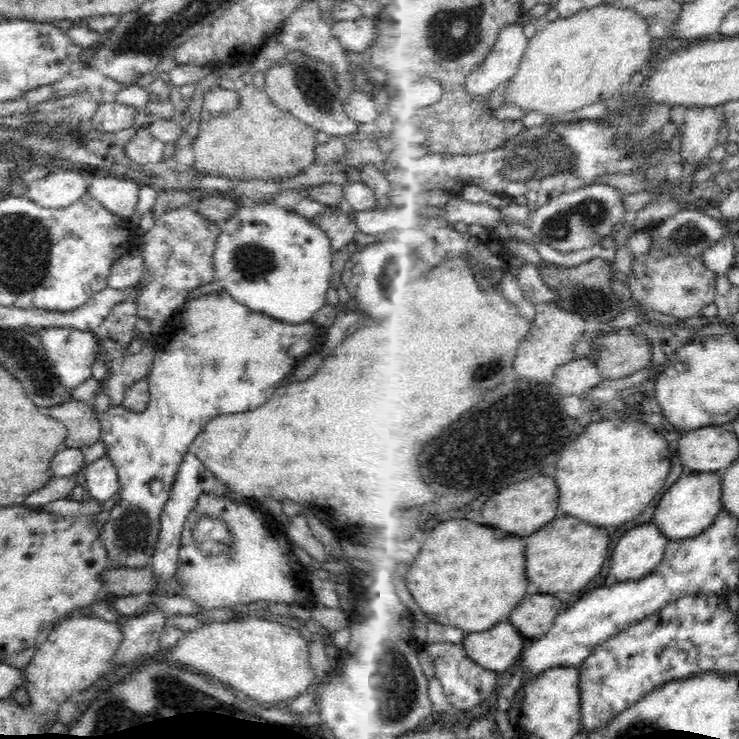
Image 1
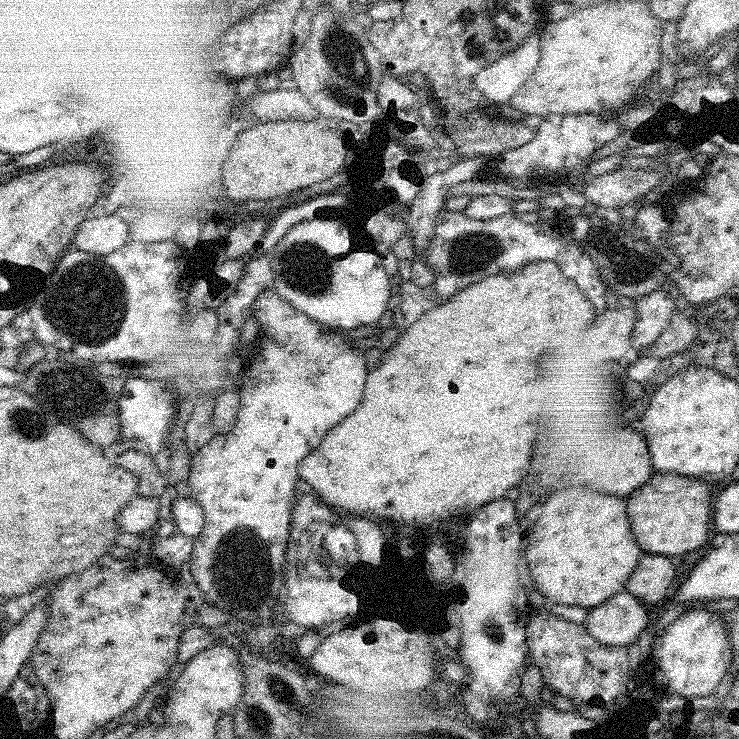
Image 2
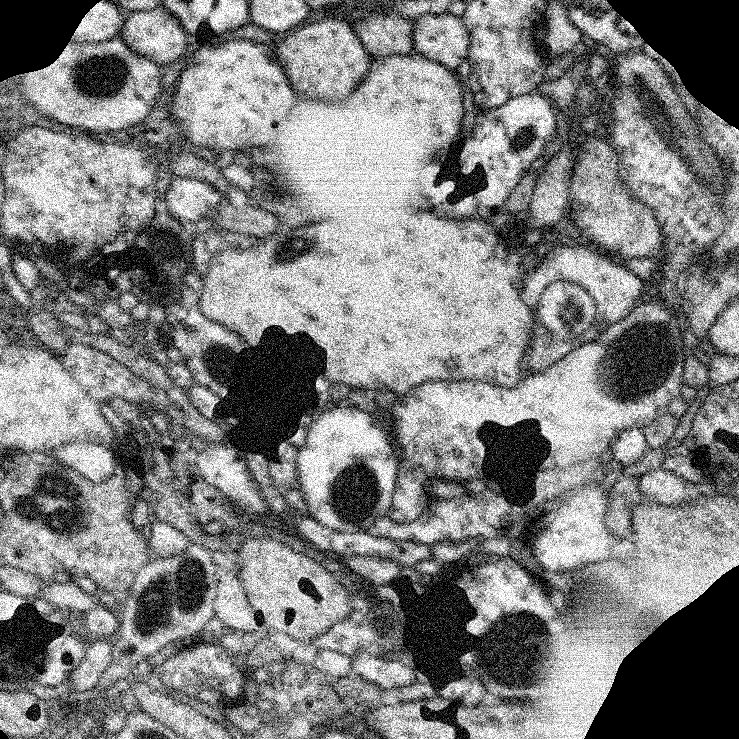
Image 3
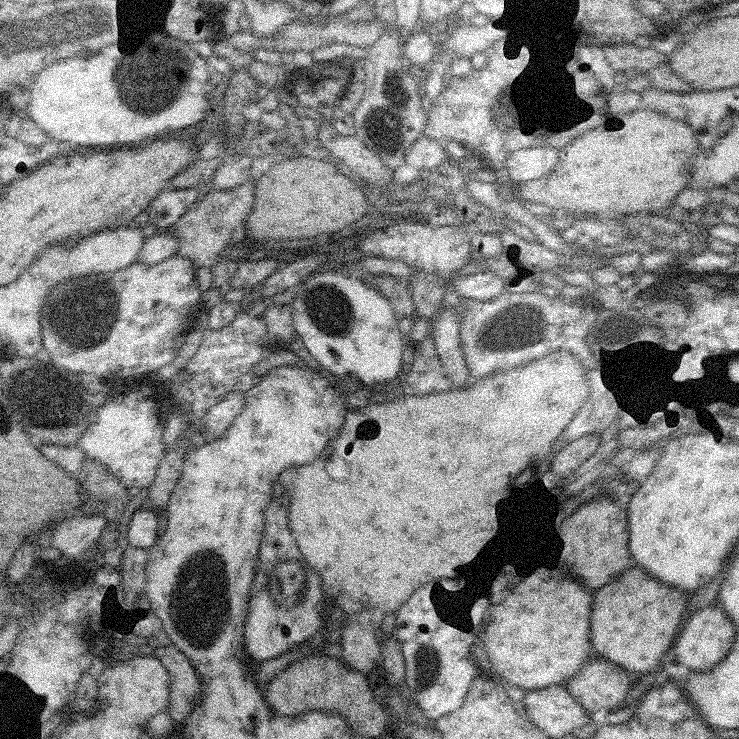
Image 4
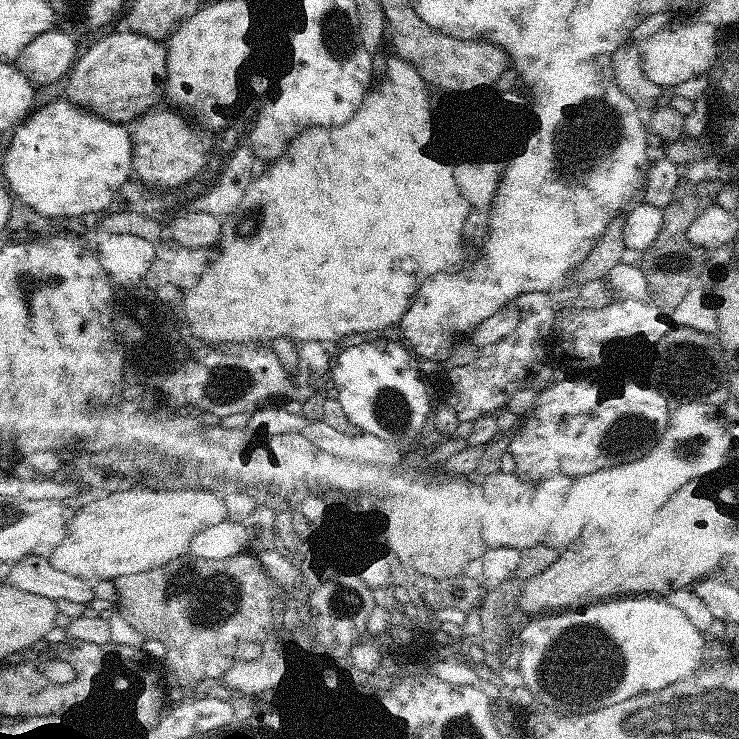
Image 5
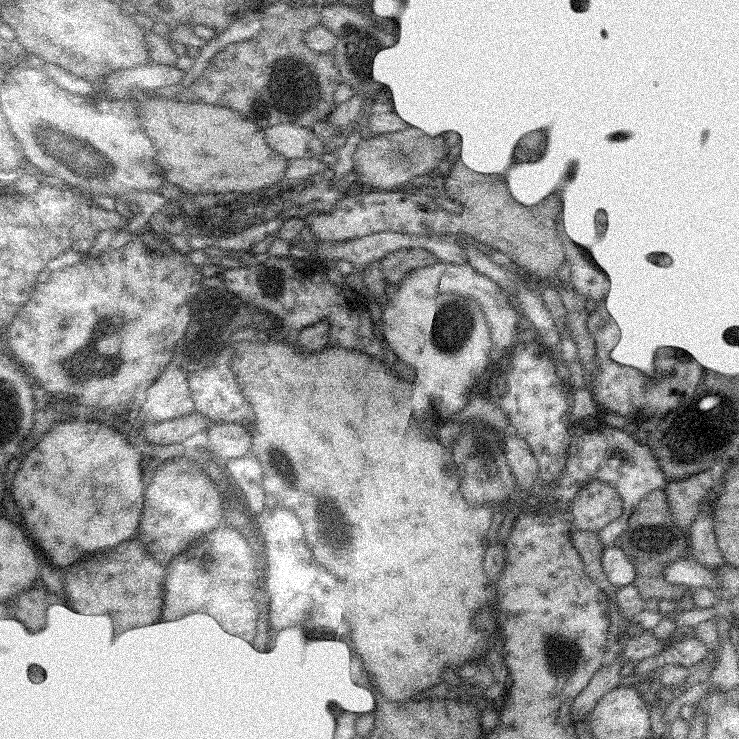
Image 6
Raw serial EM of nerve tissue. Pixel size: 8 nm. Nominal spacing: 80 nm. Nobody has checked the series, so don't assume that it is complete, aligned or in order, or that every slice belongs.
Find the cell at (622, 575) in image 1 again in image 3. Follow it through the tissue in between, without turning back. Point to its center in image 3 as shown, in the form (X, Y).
(274, 6)

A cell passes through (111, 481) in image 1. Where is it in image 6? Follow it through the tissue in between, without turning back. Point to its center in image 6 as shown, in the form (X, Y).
(621, 572)

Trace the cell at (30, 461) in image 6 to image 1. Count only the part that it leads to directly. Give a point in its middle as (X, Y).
(617, 467)

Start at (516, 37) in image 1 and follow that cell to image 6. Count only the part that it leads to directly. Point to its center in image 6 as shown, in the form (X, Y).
(292, 141)

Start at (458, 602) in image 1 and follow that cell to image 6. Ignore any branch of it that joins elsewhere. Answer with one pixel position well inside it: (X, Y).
(209, 594)

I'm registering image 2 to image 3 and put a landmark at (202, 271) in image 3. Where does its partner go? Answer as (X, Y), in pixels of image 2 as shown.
(580, 286)

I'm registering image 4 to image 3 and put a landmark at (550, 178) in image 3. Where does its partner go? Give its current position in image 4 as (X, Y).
(379, 673)

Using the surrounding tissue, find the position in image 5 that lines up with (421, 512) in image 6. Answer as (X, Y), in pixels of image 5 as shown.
(393, 261)

